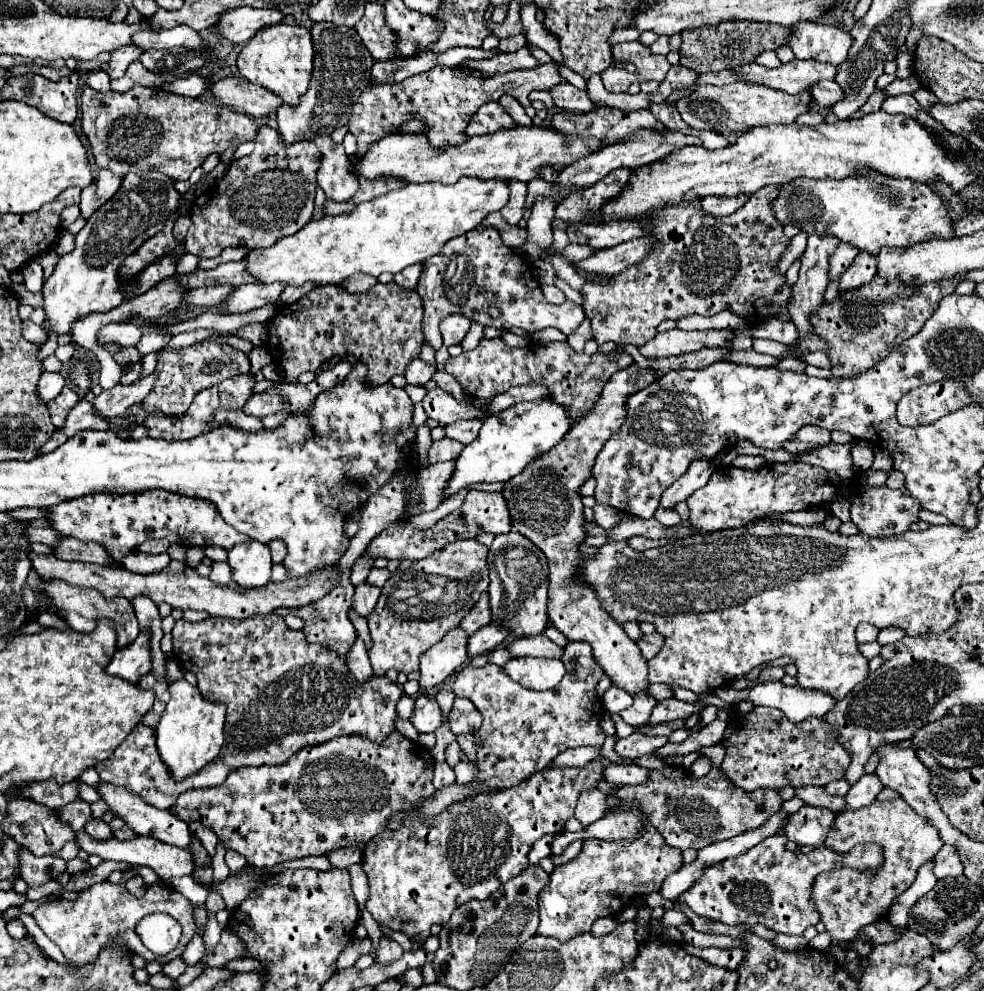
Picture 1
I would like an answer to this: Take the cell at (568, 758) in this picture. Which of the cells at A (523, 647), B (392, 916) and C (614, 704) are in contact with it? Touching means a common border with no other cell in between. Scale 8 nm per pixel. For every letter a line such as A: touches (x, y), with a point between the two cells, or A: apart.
A: apart
B: touches (574, 766)
C: apart

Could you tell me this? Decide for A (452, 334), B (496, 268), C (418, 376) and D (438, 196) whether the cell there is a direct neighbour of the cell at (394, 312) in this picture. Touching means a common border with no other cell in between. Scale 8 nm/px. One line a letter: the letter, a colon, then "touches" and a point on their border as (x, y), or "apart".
A: apart
B: touches (422, 315)
C: touches (409, 364)
D: touches (329, 285)

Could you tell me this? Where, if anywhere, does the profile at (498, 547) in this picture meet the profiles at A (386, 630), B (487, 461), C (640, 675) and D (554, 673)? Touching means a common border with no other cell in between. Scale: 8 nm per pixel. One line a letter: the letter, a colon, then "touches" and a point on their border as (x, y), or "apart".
A: touches (489, 570)
B: apart
C: touches (547, 564)
D: apart

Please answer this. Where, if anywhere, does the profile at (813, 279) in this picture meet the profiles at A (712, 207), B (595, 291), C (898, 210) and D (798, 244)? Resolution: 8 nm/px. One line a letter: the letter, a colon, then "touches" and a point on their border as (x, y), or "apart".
A: apart
B: touches (786, 304)
C: touches (826, 234)
D: touches (805, 249)

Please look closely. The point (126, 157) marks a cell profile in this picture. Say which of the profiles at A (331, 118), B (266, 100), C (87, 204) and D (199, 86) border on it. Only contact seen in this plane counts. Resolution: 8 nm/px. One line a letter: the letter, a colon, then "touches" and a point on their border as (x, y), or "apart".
A: apart
B: touches (229, 107)
C: touches (111, 170)
D: touches (179, 94)

